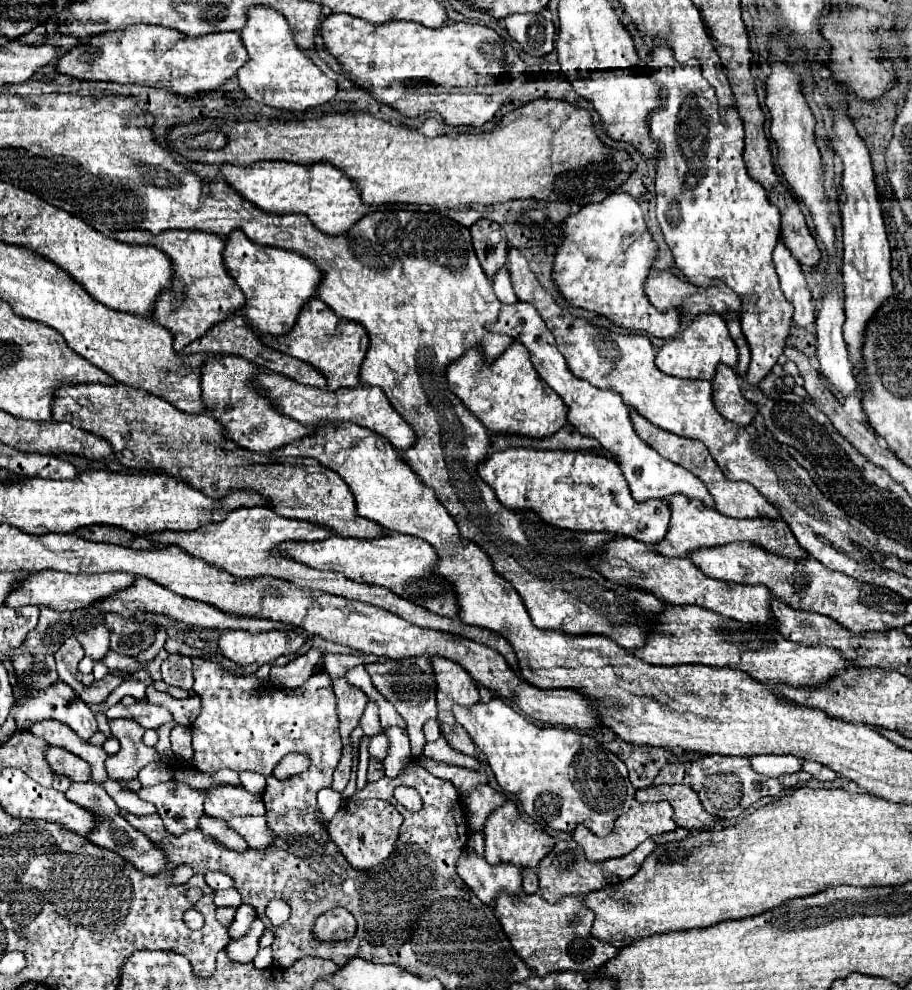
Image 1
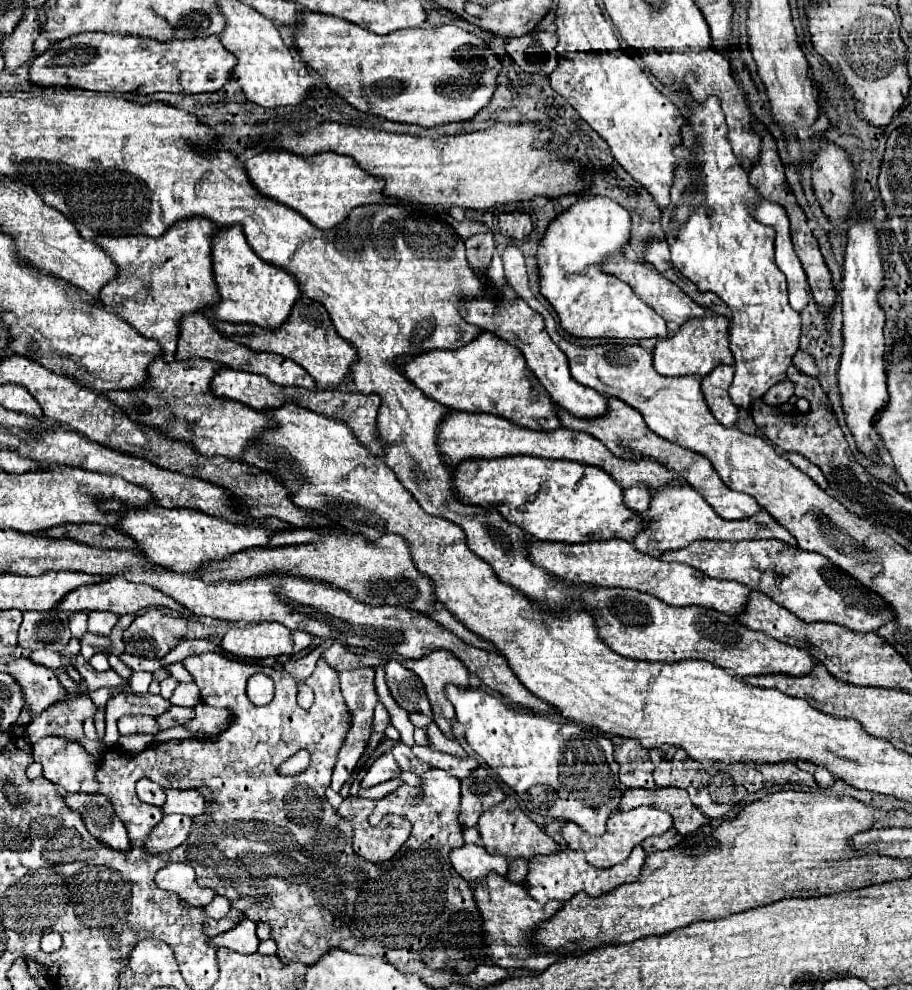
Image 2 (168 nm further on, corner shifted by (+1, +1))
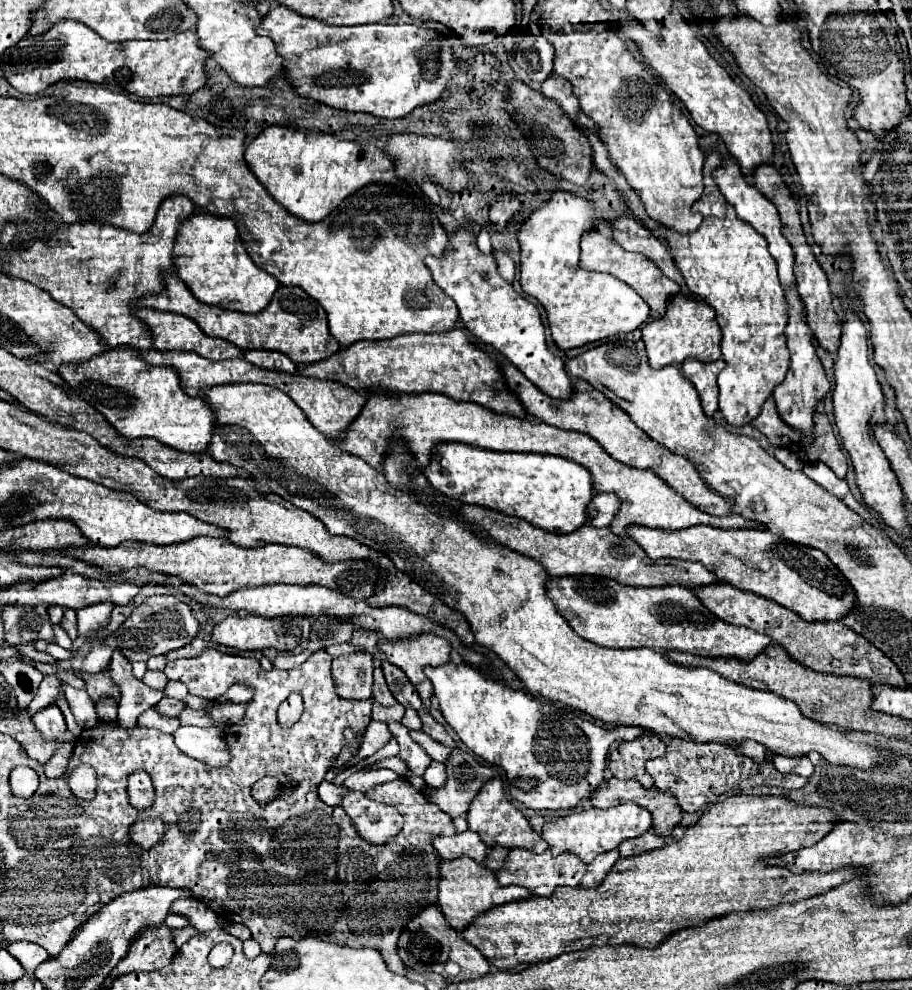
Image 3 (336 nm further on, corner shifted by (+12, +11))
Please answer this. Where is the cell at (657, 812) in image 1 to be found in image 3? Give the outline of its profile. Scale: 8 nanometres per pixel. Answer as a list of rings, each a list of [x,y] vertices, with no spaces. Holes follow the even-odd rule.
[[[626,802],[626,804],[620,804],[616,808],[608,808],[608,810],[590,808],[590,810],[574,812],[574,814],[564,816],[564,818],[550,820],[542,828],[542,838],[548,842],[550,852],[554,856],[558,856],[562,852],[572,852],[582,862],[590,864],[598,854],[618,848],[620,842],[624,842],[628,838],[642,836],[646,830],[650,830],[650,826],[652,826],[650,812],[646,808],[636,806],[634,802]]]

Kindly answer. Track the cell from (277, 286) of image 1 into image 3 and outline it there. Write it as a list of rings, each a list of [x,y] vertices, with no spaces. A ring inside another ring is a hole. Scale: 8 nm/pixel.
[[[196,212],[188,216],[178,230],[174,246],[174,268],[176,274],[186,282],[192,294],[212,306],[256,314],[264,310],[278,288],[278,280],[260,270],[248,256],[234,220]]]

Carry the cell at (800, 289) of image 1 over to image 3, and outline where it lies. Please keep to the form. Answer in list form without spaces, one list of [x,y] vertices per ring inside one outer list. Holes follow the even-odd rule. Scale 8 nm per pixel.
[[[728,158],[728,160],[722,160],[722,166],[718,170],[714,170],[714,180],[720,188],[720,192],[724,194],[724,198],[728,200],[728,204],[732,204],[736,208],[736,214],[740,220],[748,222],[756,232],[762,232],[762,236],[766,238],[768,242],[768,250],[772,254],[772,258],[776,260],[778,264],[778,274],[780,274],[780,282],[784,288],[788,286],[794,286],[794,272],[792,272],[792,266],[794,266],[794,254],[792,254],[792,248],[788,244],[788,240],[782,236],[782,226],[780,226],[780,216],[778,216],[778,210],[776,206],[764,198],[764,194],[760,194],[740,172],[740,166],[734,158]]]

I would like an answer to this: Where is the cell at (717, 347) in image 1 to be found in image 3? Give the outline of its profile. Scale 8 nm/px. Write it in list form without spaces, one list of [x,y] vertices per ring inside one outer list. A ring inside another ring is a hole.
[[[676,294],[670,298],[666,314],[660,320],[652,320],[642,328],[642,340],[646,344],[646,354],[652,368],[664,368],[668,364],[682,364],[686,358],[698,358],[698,360],[718,360],[720,354],[720,342],[722,332],[716,322],[714,310],[694,298],[688,298],[684,294]]]

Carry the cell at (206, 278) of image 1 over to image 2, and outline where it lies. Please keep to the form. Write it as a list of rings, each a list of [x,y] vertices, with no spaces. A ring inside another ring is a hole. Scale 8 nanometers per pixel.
[[[189,218],[173,224],[163,236],[101,236],[95,242],[109,252],[119,266],[115,280],[103,286],[101,304],[129,322],[141,336],[161,342],[163,358],[175,362],[181,318],[219,304],[219,290],[211,266],[213,224],[205,218]]]

